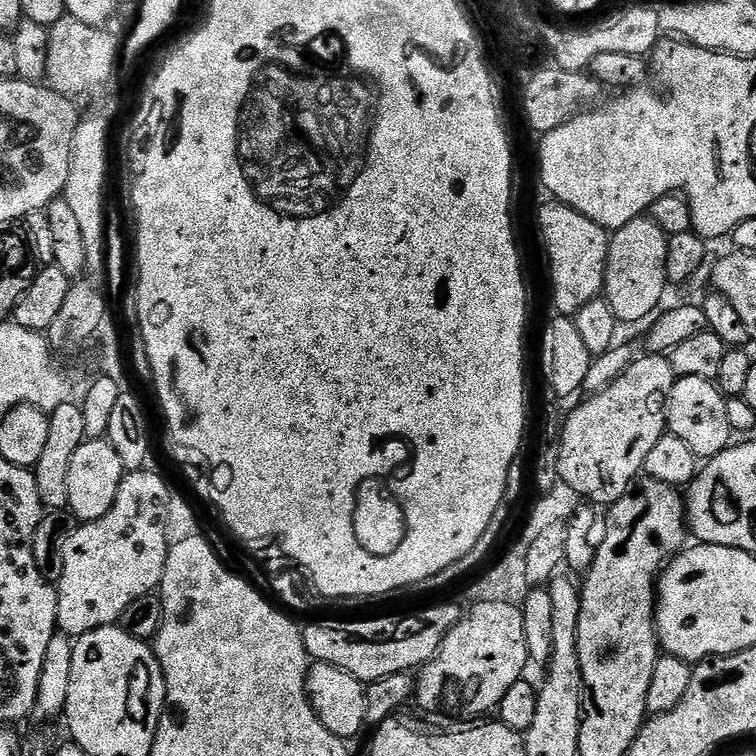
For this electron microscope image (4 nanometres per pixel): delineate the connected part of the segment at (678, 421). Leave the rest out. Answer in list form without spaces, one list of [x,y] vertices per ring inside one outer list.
[[[681,376],[670,390],[666,402],[667,431],[682,438],[697,458],[711,458],[726,450],[734,440],[730,417],[726,414],[728,400],[722,395],[715,383],[706,378]]]

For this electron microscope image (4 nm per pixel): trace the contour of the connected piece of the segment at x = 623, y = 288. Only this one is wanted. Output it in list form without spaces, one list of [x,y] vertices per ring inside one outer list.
[[[641,218],[626,222],[626,226],[615,229],[608,242],[608,261],[604,275],[603,295],[614,310],[617,321],[636,324],[644,320],[660,304],[664,296],[664,288],[669,287],[666,278],[666,250],[668,249],[668,235],[650,218]]]

